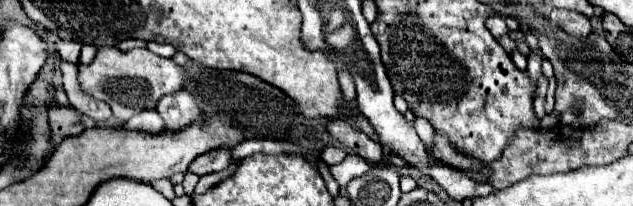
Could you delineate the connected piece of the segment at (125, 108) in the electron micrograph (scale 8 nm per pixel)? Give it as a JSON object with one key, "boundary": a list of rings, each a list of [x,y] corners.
{"boundary":[[[100,48],[90,64],[78,62],[80,88],[86,94],[110,104],[114,116],[122,122],[130,120],[142,110],[154,110],[162,94],[182,90],[184,78],[186,72],[172,58],[160,58],[148,48],[134,48],[130,52],[122,52],[118,48]]]}

